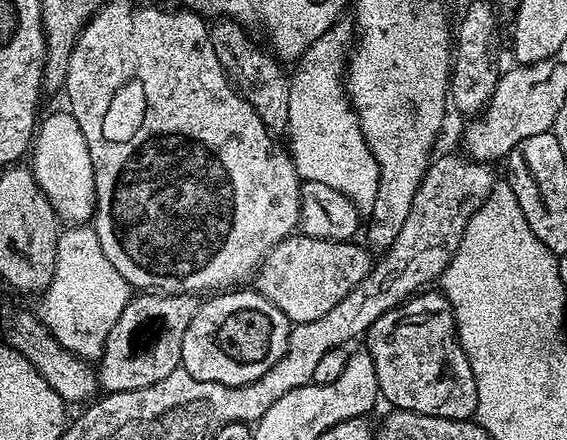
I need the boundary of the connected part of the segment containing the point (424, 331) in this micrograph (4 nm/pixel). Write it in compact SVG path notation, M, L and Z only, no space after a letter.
M424 290L408 297L404 303L392 308L382 318L375 320L366 333L366 351L372 357L372 365L378 374L380 395L392 403L393 409L401 408L434 418L472 420L478 406L478 386L474 370L470 370L468 356L456 334L456 319L443 291Z

